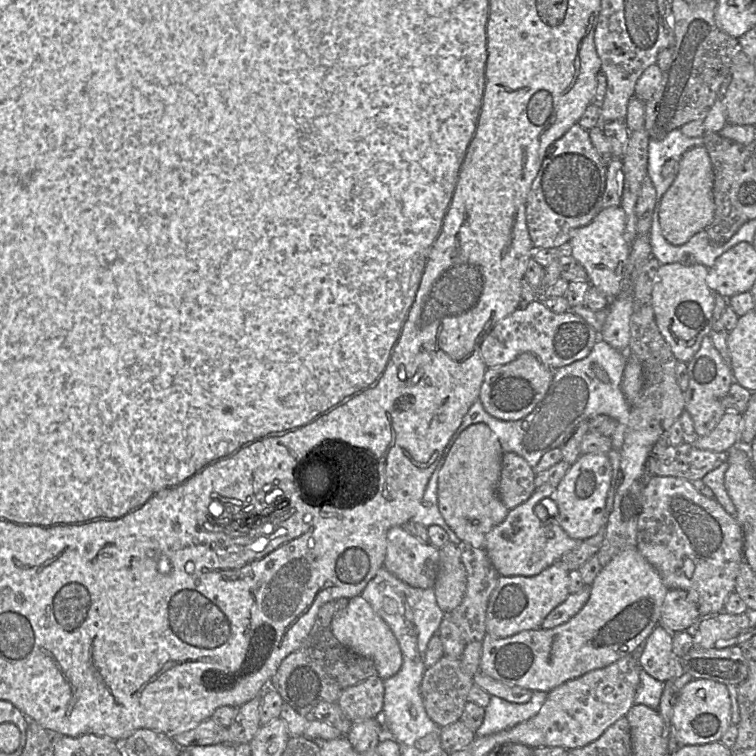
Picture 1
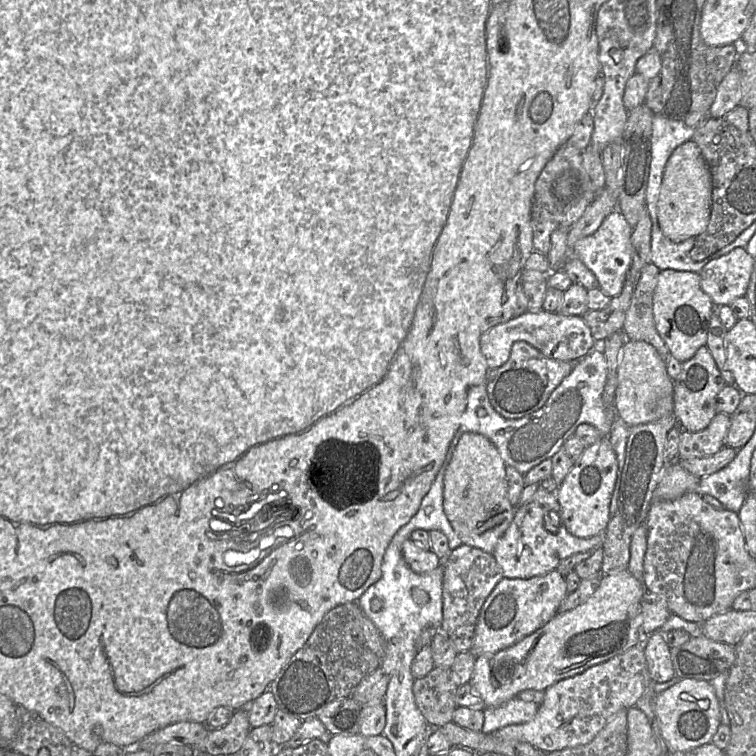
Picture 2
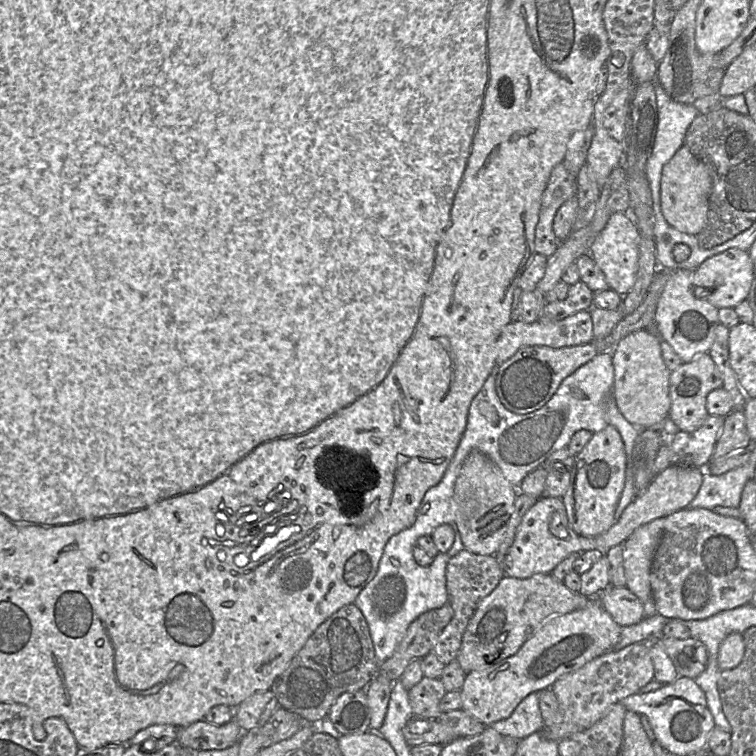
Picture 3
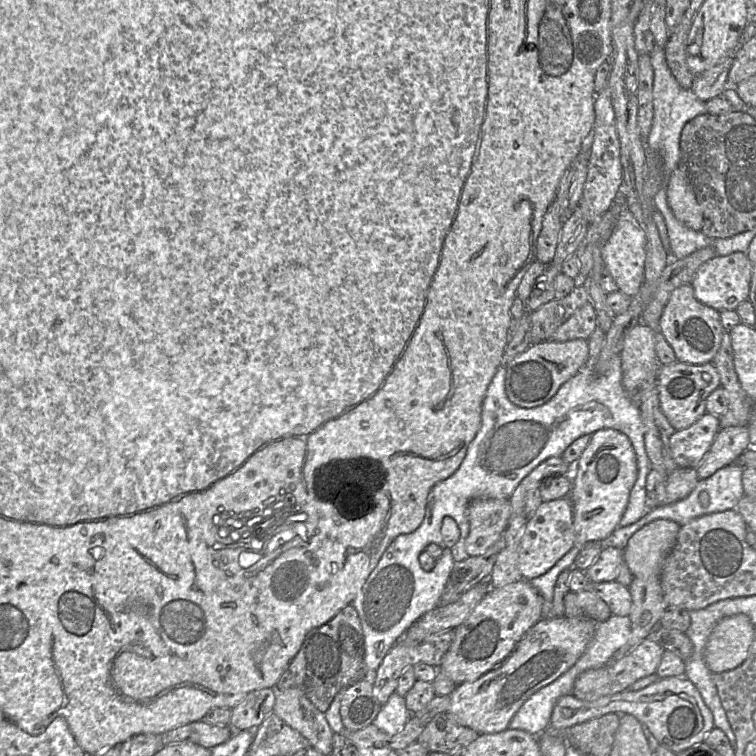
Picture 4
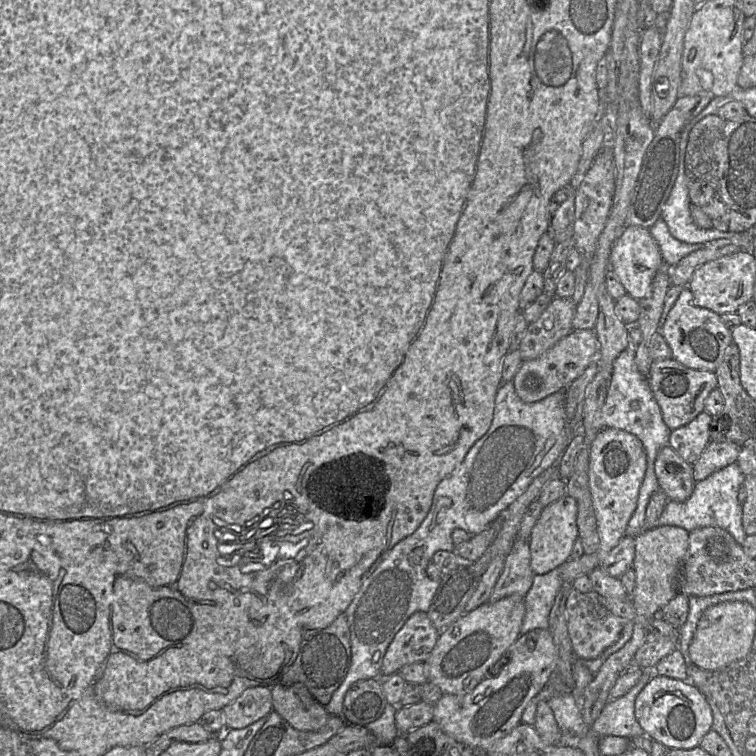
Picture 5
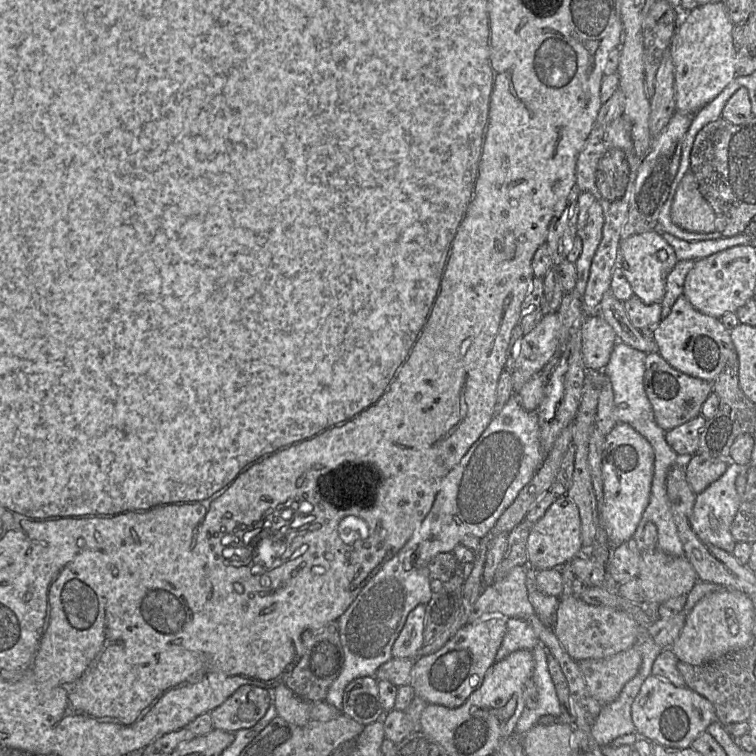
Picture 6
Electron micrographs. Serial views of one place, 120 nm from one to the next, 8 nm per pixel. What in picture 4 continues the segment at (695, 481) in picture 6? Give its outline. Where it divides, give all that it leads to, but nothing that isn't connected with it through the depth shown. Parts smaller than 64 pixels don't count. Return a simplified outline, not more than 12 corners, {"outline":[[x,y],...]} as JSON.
{"outline":[[748,427],[720,429],[696,469],[699,479],[737,463],[749,448]]}

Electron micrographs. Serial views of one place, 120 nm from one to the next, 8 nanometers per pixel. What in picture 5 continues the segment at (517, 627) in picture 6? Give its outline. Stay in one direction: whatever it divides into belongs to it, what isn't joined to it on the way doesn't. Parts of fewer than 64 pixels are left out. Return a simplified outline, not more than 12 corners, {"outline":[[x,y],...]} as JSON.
{"outline":[[559,568],[533,576],[521,634],[548,629]]}

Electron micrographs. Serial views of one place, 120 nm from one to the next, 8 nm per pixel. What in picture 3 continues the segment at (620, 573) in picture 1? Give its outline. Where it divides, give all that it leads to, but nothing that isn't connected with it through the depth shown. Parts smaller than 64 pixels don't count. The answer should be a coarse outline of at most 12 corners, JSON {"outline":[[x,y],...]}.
{"outline":[[597,596],[547,620],[512,656],[466,675],[486,727],[530,693],[611,651],[621,626]]}

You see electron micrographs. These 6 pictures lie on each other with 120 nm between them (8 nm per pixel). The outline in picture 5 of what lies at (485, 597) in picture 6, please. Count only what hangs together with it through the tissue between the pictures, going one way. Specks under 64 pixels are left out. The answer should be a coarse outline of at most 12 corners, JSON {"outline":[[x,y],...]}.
{"outline":[[516,539],[488,602],[524,597],[533,576],[528,540]]}

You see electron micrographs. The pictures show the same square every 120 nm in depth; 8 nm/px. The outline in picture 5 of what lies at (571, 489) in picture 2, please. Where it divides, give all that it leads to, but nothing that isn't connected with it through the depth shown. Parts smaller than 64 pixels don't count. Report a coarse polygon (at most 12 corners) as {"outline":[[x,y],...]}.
{"outline":[[602,429],[589,447],[599,548],[557,567],[588,575],[626,535],[646,468],[641,441]]}

